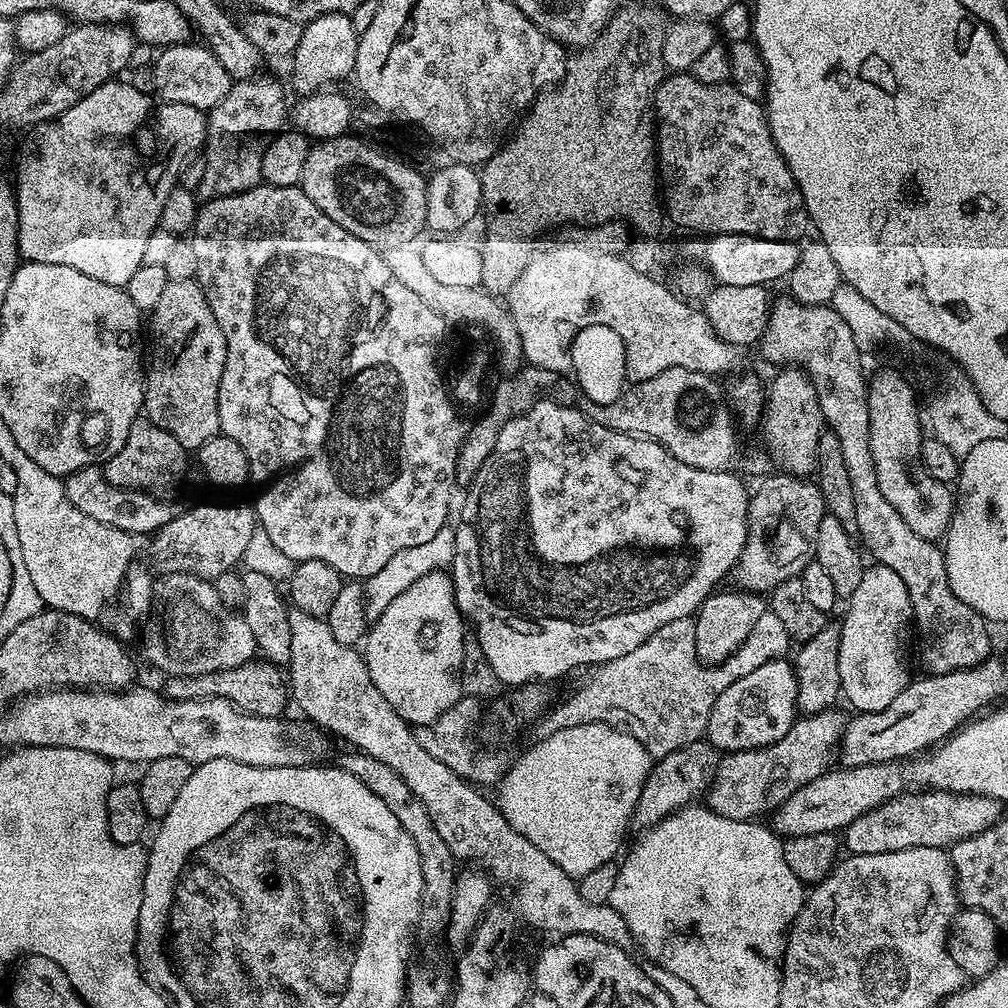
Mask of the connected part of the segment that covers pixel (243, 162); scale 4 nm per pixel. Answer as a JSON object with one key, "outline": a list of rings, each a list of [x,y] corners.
{"outline":[[[264,74],[251,80],[235,81],[226,98],[207,113],[206,123],[208,129],[202,149],[206,171],[198,189],[199,199],[213,200],[255,188],[261,183],[262,154],[286,124],[284,88],[276,80],[267,80]]]}

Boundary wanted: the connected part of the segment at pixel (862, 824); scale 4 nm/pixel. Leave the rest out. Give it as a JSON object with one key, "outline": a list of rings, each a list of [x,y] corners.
{"outline":[[[921,790],[907,793],[897,799],[888,800],[872,812],[867,812],[862,818],[854,818],[850,826],[843,829],[842,844],[851,855],[886,854],[894,850],[910,850],[911,848],[943,848],[957,844],[960,840],[970,838],[1002,819],[1001,801],[989,796],[967,796],[961,792],[938,792]]]}

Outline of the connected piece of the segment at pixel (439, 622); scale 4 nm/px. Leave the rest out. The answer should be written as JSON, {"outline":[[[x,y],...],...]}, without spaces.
{"outline":[[[444,570],[426,574],[414,586],[406,586],[378,619],[371,621],[362,641],[370,678],[382,698],[409,726],[433,724],[460,700],[466,679],[464,628],[466,632],[466,621],[454,598],[452,577]]]}

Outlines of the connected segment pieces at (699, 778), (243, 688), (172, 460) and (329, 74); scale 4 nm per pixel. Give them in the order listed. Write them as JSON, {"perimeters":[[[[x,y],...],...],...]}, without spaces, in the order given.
{"perimeters":[[[[703,739],[687,744],[682,750],[674,750],[674,754],[659,757],[653,763],[650,774],[642,786],[642,794],[638,794],[638,802],[634,806],[631,827],[647,830],[662,822],[667,816],[679,812],[681,808],[689,807],[693,802],[705,795],[712,776],[716,773],[718,763],[717,749]]],[[[257,658],[250,664],[243,664],[242,666],[234,666],[230,670],[218,670],[217,672],[211,672],[210,674],[198,674],[197,676],[173,676],[167,681],[168,685],[162,688],[163,695],[167,696],[170,700],[201,700],[202,697],[206,698],[222,698],[223,700],[229,700],[235,708],[241,708],[244,712],[251,712],[253,716],[274,716],[277,718],[283,717],[285,714],[284,707],[290,704],[290,688],[286,683],[286,676],[283,671],[277,665],[268,663],[263,658]]],[[[138,418],[130,426],[130,434],[126,434],[126,442],[118,454],[105,460],[102,469],[105,479],[116,488],[127,488],[134,492],[151,492],[168,494],[181,487],[186,476],[189,453],[162,426],[147,418]]],[[[347,12],[322,14],[307,21],[302,30],[302,42],[298,42],[296,55],[291,57],[292,84],[297,93],[313,94],[327,89],[335,80],[344,80],[356,71],[360,34],[354,30],[352,17]]]]}

